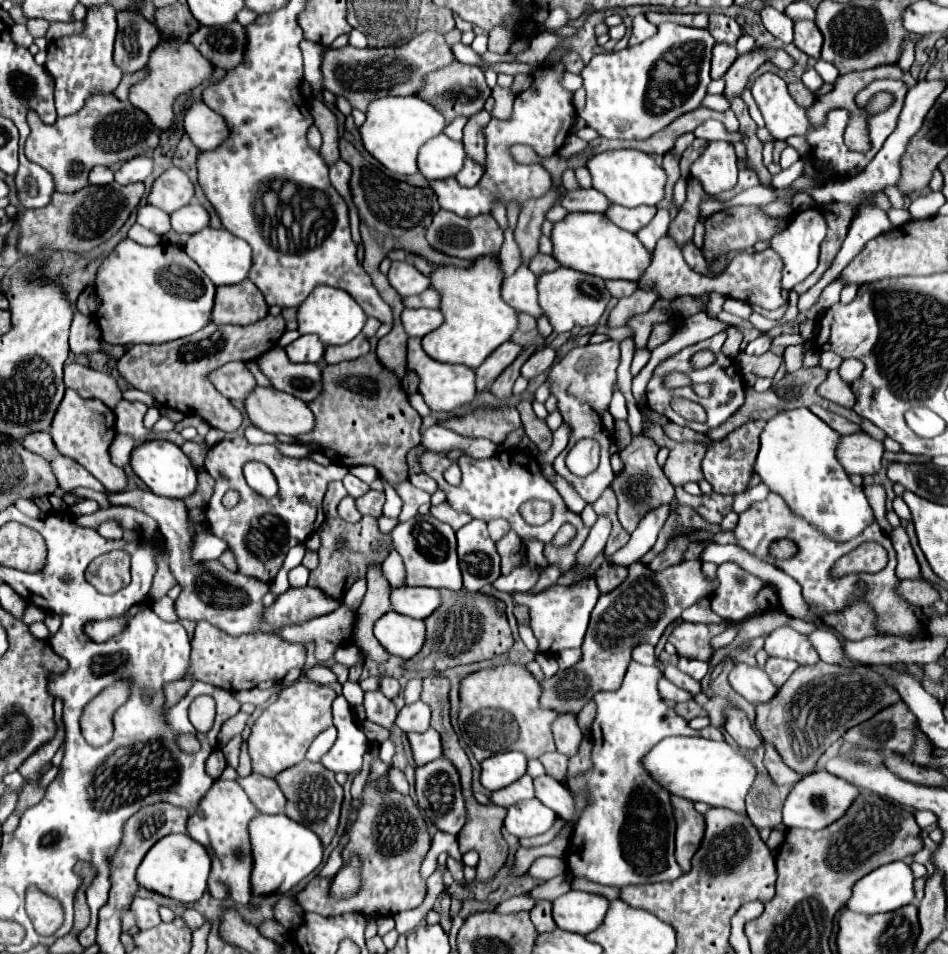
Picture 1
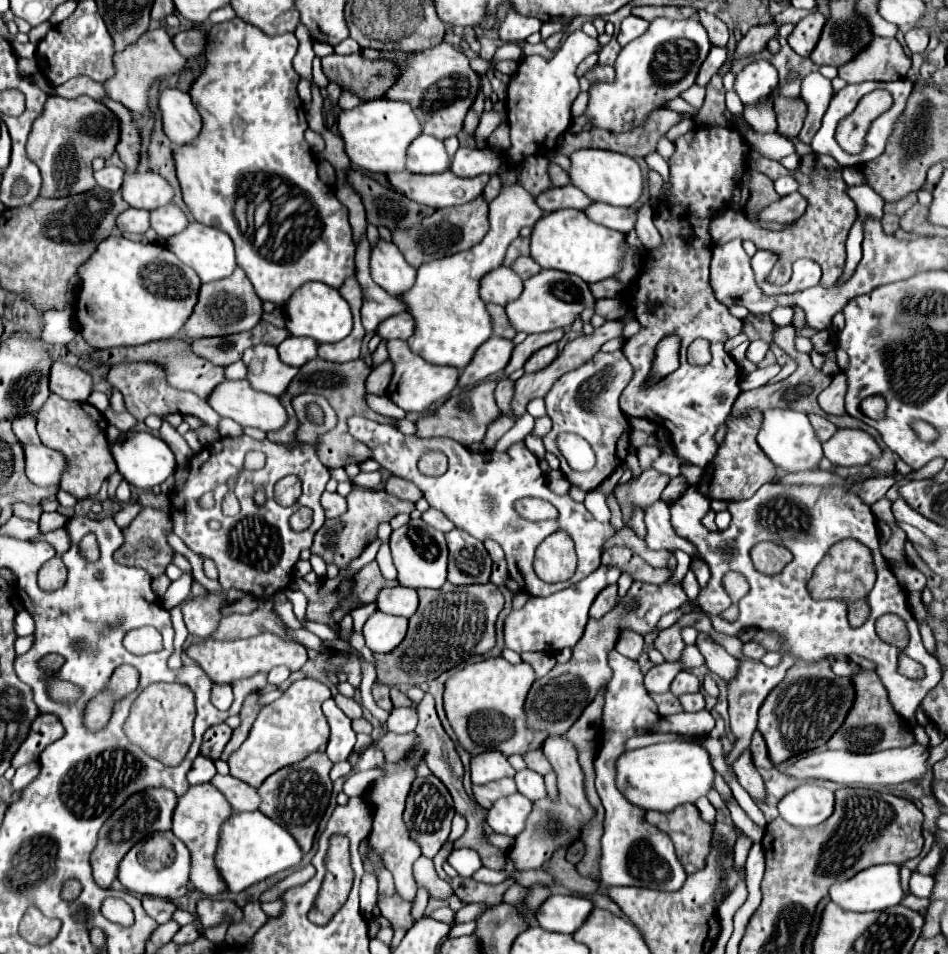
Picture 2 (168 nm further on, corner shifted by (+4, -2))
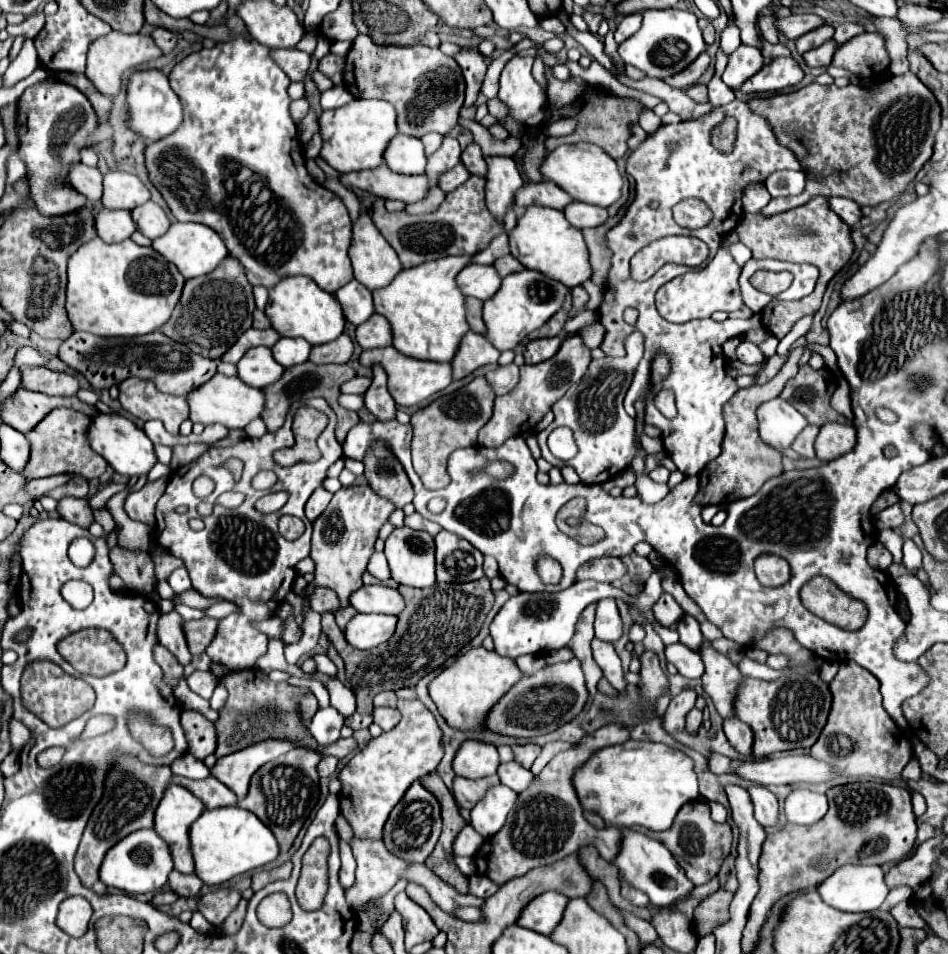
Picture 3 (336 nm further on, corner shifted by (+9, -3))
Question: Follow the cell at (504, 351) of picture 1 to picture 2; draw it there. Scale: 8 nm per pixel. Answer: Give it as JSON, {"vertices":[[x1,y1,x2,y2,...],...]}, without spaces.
{"vertices":[[499,336,489,338,489,342,479,346,477,354,473,356,473,362,469,362,469,366,463,368,463,372,459,376,459,386,467,388,475,382,485,380,487,376,491,376,495,372,501,372,509,364,511,352,513,352,511,340,505,340]]}

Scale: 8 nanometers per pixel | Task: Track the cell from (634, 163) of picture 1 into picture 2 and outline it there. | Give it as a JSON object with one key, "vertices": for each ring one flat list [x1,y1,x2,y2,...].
{"vertices":[[585,148,569,156,571,166,567,170,573,186,583,190,593,202,605,202,613,206,633,206,643,192,643,174,639,164,625,154]]}

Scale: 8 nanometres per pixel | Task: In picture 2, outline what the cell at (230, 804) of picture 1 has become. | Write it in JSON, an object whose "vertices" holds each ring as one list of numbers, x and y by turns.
{"vertices":[[199,784,199,786,189,786,187,794,181,796,177,800,177,806,173,810,173,834,189,848,191,852,191,872,189,872,189,880,195,886,195,890,207,894,207,896,215,896,219,892,225,892,227,886,221,880,215,864,213,864,213,856,215,856,215,848,217,848,217,840,219,840,219,830,221,824,231,816,231,806,225,800,225,796,213,786,213,784]]}

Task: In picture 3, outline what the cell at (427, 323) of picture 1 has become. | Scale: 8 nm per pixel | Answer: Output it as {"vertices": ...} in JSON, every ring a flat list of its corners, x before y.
{"vertices":[[372,315,366,323,356,327,356,341,362,349,392,345,392,327,384,315]]}

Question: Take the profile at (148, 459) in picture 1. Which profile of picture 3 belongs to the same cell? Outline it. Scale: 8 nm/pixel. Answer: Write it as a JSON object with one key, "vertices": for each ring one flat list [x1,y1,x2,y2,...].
{"vertices":[[102,413,96,415,88,427,88,439,90,439,92,449,98,455,102,455,108,461,108,465,120,475,142,477,142,475,148,475,150,469,158,463,156,453,154,453,154,445,148,439,148,435,122,415,112,415,112,417,102,415]]}

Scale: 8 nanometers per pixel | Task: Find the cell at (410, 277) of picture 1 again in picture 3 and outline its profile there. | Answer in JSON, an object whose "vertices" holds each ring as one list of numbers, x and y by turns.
{"vertices":[[366,213,354,223,352,233,350,261,354,277,370,291,392,283,392,279,402,271,402,263]]}

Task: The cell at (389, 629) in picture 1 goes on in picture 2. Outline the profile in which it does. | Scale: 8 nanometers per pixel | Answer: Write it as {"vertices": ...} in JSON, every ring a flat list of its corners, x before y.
{"vertices":[[379,610,369,616,363,626,365,644,371,652,391,652,407,634,407,620,401,616,381,614]]}

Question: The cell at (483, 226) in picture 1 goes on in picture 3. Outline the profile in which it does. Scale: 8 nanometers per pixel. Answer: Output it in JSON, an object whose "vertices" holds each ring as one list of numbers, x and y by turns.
{"vertices":[[472,175,464,185,446,195,442,207,428,215,404,215,404,211,388,213,384,209,384,199,378,199,374,203,374,223,382,237,398,253,404,269,446,255,474,255,486,249,488,243,504,231,502,227,496,227,496,219,492,219,484,207,484,185,484,179]]}

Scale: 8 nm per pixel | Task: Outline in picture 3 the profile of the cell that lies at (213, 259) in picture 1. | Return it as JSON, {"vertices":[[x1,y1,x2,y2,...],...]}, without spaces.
{"vertices":[[180,221,172,223,172,227,162,237,152,241,152,247,160,255,164,255,168,261,176,263,176,267,180,269,180,273,186,279,194,279,194,277,212,273,228,257,228,249,226,249,224,241,220,239,220,235,200,223,180,223]]}

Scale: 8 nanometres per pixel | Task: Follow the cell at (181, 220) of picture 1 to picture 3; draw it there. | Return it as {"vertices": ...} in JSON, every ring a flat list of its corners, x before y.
{"vertices":[[152,201,144,203,142,207,136,207,132,211,132,215,134,215,136,229,142,235,150,237,150,239,156,239,156,237,164,235,170,229,170,225,172,225,170,219,168,219,168,215,164,213,164,209,160,205,152,203]]}

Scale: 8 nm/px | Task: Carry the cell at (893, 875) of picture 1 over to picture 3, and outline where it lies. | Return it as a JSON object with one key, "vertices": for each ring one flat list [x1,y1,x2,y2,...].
{"vertices":[[878,865,840,867,820,883,818,893,824,903,840,911,876,911,888,895,884,875]]}

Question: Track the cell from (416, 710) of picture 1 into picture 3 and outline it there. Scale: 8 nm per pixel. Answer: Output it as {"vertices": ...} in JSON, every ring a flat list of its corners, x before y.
{"vertices":[[376,707,374,709,374,723,378,723,382,727,382,731,390,731,400,723,402,715,398,709,392,707]]}

